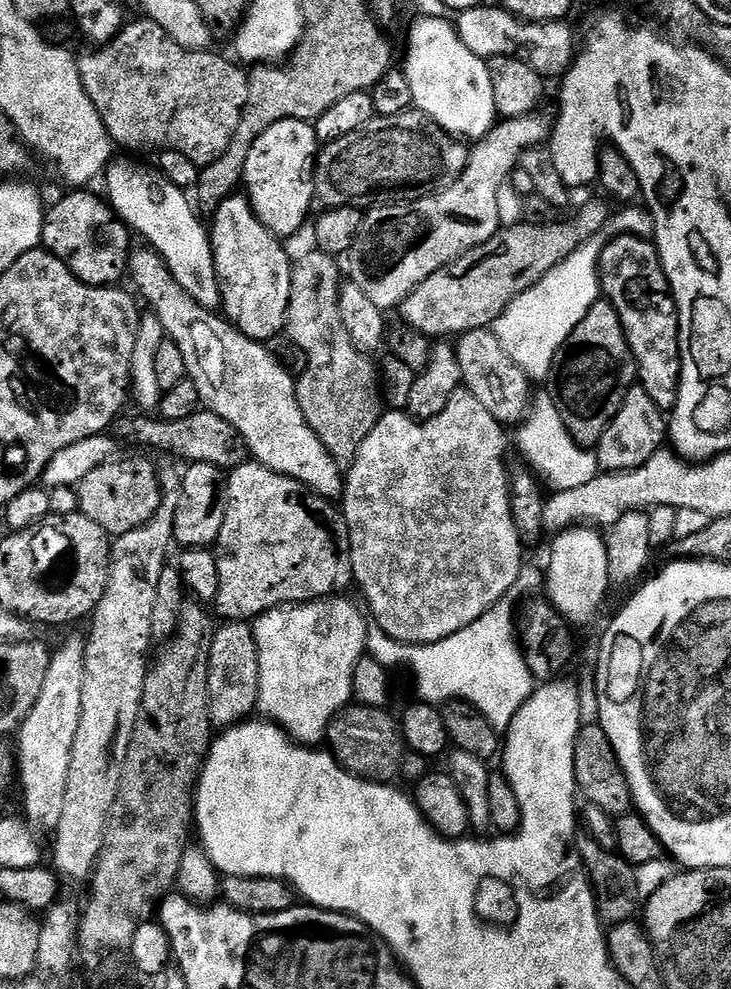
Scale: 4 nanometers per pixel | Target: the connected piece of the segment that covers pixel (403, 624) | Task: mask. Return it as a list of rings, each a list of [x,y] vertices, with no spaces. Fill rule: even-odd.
[[[461,386],[446,402],[446,410],[434,418],[426,421],[413,420],[411,416],[400,410],[388,410],[381,415],[380,420],[370,430],[370,434],[362,442],[354,462],[347,469],[344,482],[344,495],[342,497],[342,515],[348,526],[350,538],[350,550],[352,551],[352,578],[355,587],[364,591],[364,600],[368,603],[367,611],[372,611],[371,619],[390,638],[394,638],[403,644],[433,644],[442,638],[448,638],[450,634],[456,634],[470,622],[474,622],[492,609],[499,600],[505,599],[516,586],[516,580],[520,577],[521,568],[525,567],[524,548],[518,530],[514,526],[514,518],[510,510],[510,490],[508,489],[509,465],[504,465],[504,455],[510,448],[510,436],[506,433],[505,425],[500,424],[470,394],[467,388]]]

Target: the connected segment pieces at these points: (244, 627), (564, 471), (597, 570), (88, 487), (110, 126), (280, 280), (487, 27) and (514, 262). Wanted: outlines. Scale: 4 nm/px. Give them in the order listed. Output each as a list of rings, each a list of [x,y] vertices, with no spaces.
[[[224,622],[217,627],[216,637],[210,646],[210,662],[208,663],[208,693],[212,699],[212,718],[217,725],[235,726],[247,721],[262,700],[262,681],[260,678],[260,659],[258,646],[251,627],[244,622]]]
[[[547,390],[533,395],[528,415],[520,421],[515,432],[515,447],[517,444],[521,454],[528,459],[527,467],[538,474],[552,492],[575,490],[578,486],[586,486],[586,482],[594,482],[594,478],[601,475],[595,451],[578,446],[574,438],[570,438],[570,430],[566,430],[566,422],[562,422],[562,414],[558,414],[558,406],[554,406],[552,395]]]
[[[577,526],[555,533],[553,540],[548,572],[546,568],[547,599],[569,625],[588,624],[599,614],[610,589],[606,539],[595,527]]]
[[[140,454],[128,455],[132,456],[121,455],[102,462],[74,488],[78,511],[98,522],[98,526],[102,526],[102,530],[106,530],[112,538],[130,534],[130,530],[138,530],[138,526],[150,522],[162,495],[162,480],[159,475],[156,477],[155,466],[136,456]]]
[[[139,19],[133,24],[132,21],[125,23],[109,44],[93,47],[88,50],[92,52],[84,57],[81,55],[76,61],[82,86],[86,94],[90,94],[90,102],[94,102],[94,110],[98,110],[98,118],[102,118],[102,126],[106,126],[113,145],[132,154],[173,148],[186,154],[186,158],[197,166],[222,158],[246,106],[248,72],[239,63],[231,64],[226,57],[215,56],[212,50],[190,50],[178,46],[178,42],[174,42],[158,22]]]
[[[233,194],[227,196],[211,213],[210,235],[212,237],[212,253],[214,266],[220,279],[220,298],[222,312],[225,317],[246,338],[269,342],[276,335],[285,331],[288,323],[288,307],[290,306],[290,286],[292,285],[293,257],[283,248],[281,237],[275,236],[252,213],[252,203],[247,195]]]
[[[503,6],[467,8],[455,17],[454,23],[462,42],[484,61],[499,56],[514,58],[526,62],[526,66],[530,66],[545,78],[556,75],[559,77],[572,63],[578,48],[577,37],[576,40],[572,37],[572,28],[568,22],[551,20],[545,24],[535,24],[529,20],[521,20]]]
[[[588,200],[576,213],[572,220],[561,219],[555,224],[516,224],[513,228],[501,228],[494,238],[490,238],[482,246],[471,248],[454,262],[442,266],[442,270],[434,270],[426,282],[422,282],[400,303],[399,319],[409,328],[418,330],[429,338],[458,338],[463,332],[492,328],[496,320],[526,290],[535,286],[543,276],[550,274],[554,266],[558,266],[578,246],[582,246],[590,238],[601,235],[607,229],[610,211],[600,200]]]

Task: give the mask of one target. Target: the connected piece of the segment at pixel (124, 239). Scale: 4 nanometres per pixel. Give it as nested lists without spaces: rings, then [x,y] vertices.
[[[72,190],[69,196],[64,196],[56,205],[47,209],[44,218],[44,238],[43,247],[55,254],[55,256],[66,265],[69,270],[82,282],[93,284],[99,288],[105,286],[116,286],[121,283],[120,279],[125,279],[128,271],[128,257],[134,251],[133,233],[127,224],[117,216],[111,204],[100,200],[92,190]]]

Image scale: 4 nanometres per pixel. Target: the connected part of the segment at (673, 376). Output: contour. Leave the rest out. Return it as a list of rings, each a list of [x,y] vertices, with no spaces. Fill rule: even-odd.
[[[622,235],[613,236],[604,245],[604,249],[600,251],[600,290],[603,299],[610,301],[614,306],[614,310],[618,312],[618,318],[622,322],[622,330],[626,342],[630,346],[632,356],[636,359],[636,374],[638,377],[639,387],[646,390],[646,394],[650,394],[650,399],[654,401],[654,406],[658,406],[665,414],[671,413],[678,402],[678,394],[680,393],[680,371],[682,370],[682,362],[680,361],[680,315],[676,309],[676,299],[672,297],[672,287],[668,285],[668,279],[664,273],[664,267],[660,261],[660,252],[657,250],[652,240],[643,240],[637,236]]]

